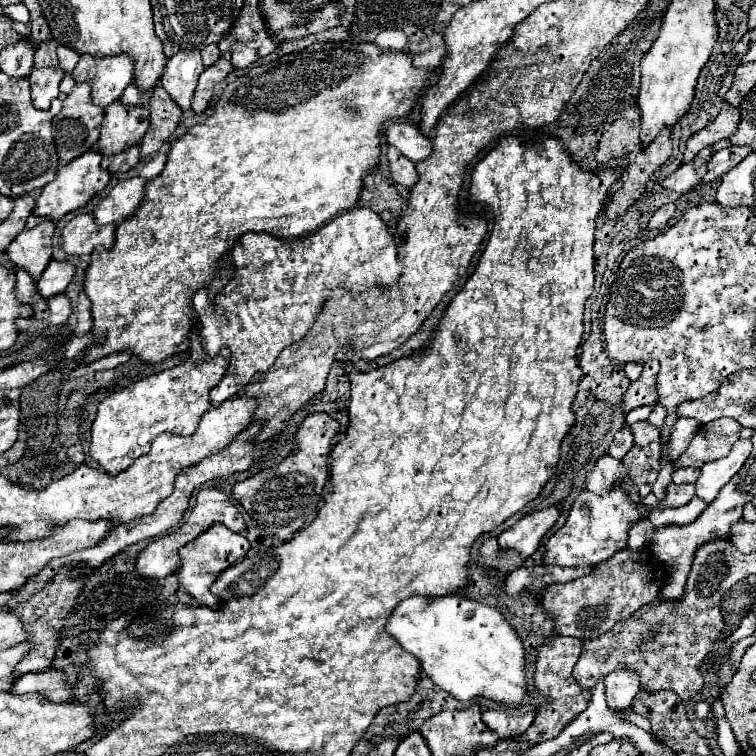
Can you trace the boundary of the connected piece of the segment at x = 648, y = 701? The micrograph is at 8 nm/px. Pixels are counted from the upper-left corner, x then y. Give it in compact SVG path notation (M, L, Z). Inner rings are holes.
M658 691L654 695L642 695L638 693L634 703L632 703L632 711L646 717L652 725L652 735L668 745L674 753L682 753L682 751L688 751L688 753L696 753L696 755L712 755L712 747L708 745L708 741L704 737L700 737L692 723L688 721L688 715L686 715L686 709L682 705L682 701L672 693L672 691Z

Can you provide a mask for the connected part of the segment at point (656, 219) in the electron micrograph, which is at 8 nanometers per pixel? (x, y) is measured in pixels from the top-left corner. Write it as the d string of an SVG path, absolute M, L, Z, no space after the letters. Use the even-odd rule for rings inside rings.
M668 203L668 205L660 207L660 209L654 213L654 217L652 217L652 221L648 223L648 227L650 227L650 229L662 229L662 227L674 217L674 211L676 211L676 205L674 205L674 203Z

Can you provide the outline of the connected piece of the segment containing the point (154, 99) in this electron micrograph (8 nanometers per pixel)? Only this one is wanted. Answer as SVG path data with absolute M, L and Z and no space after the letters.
M156 87L150 97L150 129L140 143L140 159L156 153L174 133L182 117L180 107L166 95L164 87Z

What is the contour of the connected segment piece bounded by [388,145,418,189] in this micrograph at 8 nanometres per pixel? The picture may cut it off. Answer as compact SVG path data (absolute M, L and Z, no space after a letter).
M392 145L388 147L388 161L390 161L390 171L392 171L392 179L404 187L412 187L418 181L418 173L416 167L410 159L406 159L398 149L394 149Z

